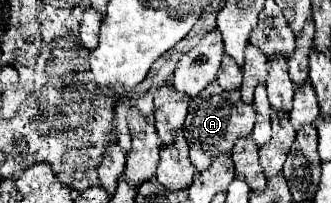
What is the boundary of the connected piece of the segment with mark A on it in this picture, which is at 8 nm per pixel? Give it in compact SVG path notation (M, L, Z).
M218 81L210 83L210 87L206 87L206 91L202 91L202 95L198 95L198 99L190 99L188 115L184 121L184 133L190 143L190 159L192 159L194 167L198 171L204 171L216 155L230 153L234 143L240 137L250 135L250 131L254 127L254 119L256 119L254 107L242 103L238 89L226 91L218 85Z

